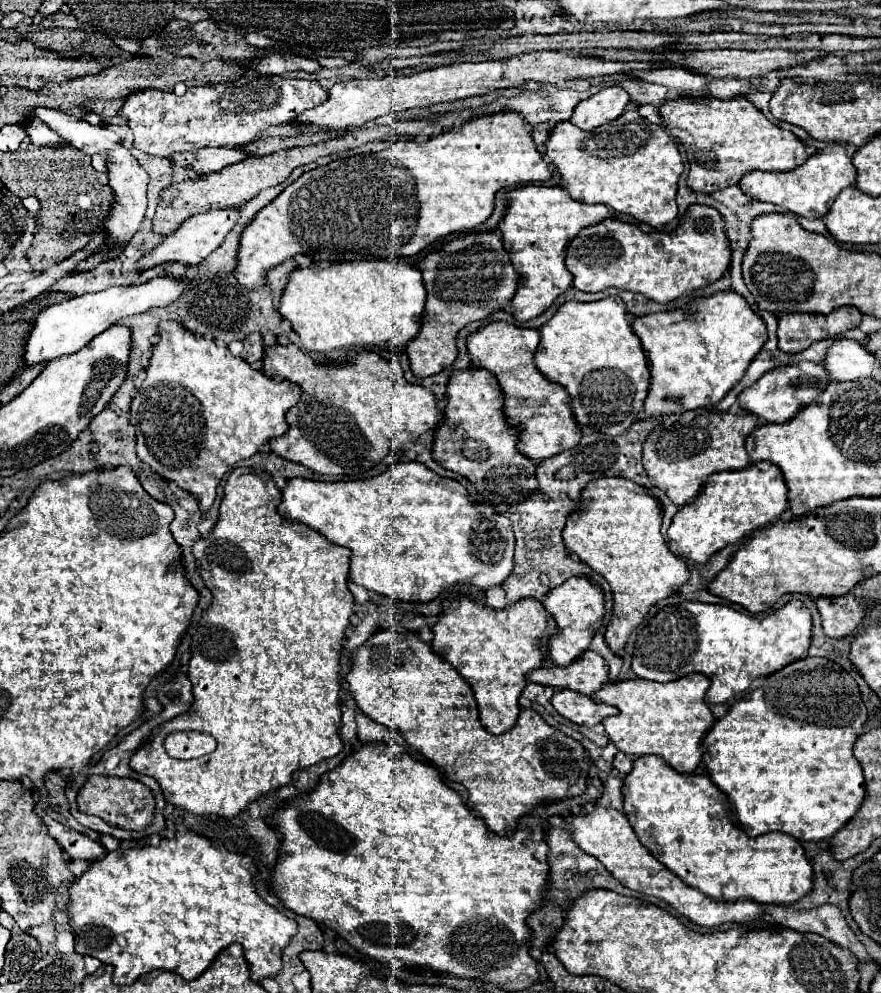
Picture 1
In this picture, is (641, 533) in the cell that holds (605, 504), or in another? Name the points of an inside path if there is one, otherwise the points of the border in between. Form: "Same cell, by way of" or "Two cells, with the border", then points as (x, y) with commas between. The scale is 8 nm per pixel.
Same cell, by way of (641, 531)

